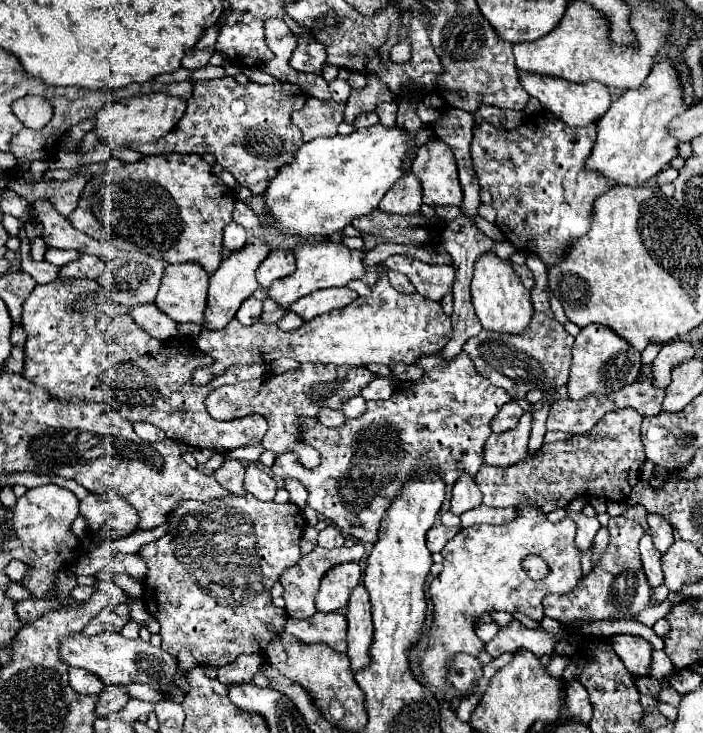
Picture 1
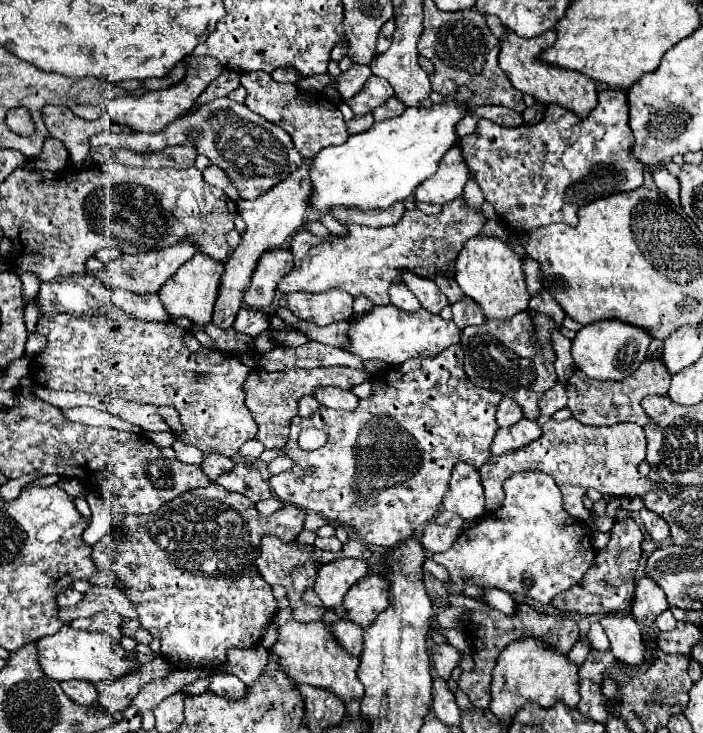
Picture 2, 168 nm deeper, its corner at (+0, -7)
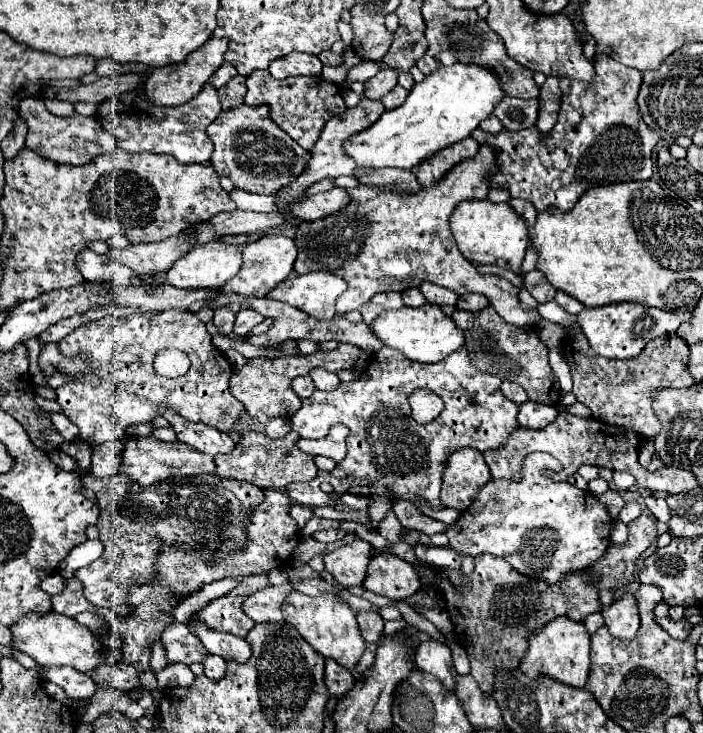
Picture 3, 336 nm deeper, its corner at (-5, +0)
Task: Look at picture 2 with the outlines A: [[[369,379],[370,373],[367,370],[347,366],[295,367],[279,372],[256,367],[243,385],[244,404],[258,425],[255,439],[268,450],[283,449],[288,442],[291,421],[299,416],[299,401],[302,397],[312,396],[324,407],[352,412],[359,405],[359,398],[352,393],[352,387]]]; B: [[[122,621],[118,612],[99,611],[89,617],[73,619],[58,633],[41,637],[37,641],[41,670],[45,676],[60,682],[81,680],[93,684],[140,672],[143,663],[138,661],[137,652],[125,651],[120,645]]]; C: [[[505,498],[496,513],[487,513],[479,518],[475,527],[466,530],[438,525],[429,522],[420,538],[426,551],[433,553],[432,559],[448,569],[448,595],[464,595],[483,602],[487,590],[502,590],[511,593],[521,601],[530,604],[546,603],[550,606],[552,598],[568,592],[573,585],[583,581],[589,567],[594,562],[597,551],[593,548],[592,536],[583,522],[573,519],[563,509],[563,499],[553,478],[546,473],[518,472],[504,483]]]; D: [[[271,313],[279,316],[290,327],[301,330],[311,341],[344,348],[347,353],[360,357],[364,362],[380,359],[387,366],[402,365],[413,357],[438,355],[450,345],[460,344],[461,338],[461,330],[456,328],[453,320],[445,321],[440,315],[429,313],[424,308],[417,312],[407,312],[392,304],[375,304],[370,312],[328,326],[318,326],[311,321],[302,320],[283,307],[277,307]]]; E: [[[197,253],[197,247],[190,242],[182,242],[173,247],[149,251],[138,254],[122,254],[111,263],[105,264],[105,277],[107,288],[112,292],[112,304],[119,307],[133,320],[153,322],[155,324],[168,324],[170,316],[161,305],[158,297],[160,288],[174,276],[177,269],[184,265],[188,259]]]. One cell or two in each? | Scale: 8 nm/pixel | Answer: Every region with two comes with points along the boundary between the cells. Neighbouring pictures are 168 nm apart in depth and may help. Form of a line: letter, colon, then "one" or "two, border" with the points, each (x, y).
A: two, border (350, 390), (331, 386), (321, 387), (315, 392), (315, 396)
B: two, border (69, 626), (76, 629), (105, 632), (119, 642)
C: two, border (463, 530), (448, 548), (433, 554)
D: two, border (349, 321), (347, 334), (345, 347)
E: two, border (112, 292), (116, 288), (120, 288), (140, 295), (154, 292), (156, 294)

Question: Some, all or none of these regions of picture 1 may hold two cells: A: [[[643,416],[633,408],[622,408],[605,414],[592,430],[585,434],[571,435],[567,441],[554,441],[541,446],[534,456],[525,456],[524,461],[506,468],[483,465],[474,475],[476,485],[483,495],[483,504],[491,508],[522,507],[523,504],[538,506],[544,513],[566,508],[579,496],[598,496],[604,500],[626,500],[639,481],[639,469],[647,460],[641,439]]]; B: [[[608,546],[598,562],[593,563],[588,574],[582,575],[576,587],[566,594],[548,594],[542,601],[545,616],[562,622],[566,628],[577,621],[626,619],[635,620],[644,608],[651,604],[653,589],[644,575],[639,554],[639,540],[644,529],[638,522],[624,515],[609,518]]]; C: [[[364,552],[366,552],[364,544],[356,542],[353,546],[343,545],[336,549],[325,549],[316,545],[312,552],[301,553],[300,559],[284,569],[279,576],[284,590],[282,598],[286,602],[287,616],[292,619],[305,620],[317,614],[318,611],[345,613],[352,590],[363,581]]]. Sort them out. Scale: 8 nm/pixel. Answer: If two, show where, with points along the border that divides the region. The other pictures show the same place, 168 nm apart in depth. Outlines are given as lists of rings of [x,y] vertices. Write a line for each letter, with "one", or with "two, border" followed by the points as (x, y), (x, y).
A: one
B: one
C: two, border (361, 563), (358, 561), (336, 563), (321, 577), (314, 598), (314, 604), (319, 610)

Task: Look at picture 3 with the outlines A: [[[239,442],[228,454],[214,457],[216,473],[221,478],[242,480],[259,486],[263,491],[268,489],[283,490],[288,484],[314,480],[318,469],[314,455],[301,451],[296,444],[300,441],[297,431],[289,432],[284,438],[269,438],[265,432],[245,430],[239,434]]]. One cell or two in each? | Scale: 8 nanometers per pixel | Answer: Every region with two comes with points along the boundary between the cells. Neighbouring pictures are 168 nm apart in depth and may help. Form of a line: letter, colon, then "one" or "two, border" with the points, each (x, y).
A: one

